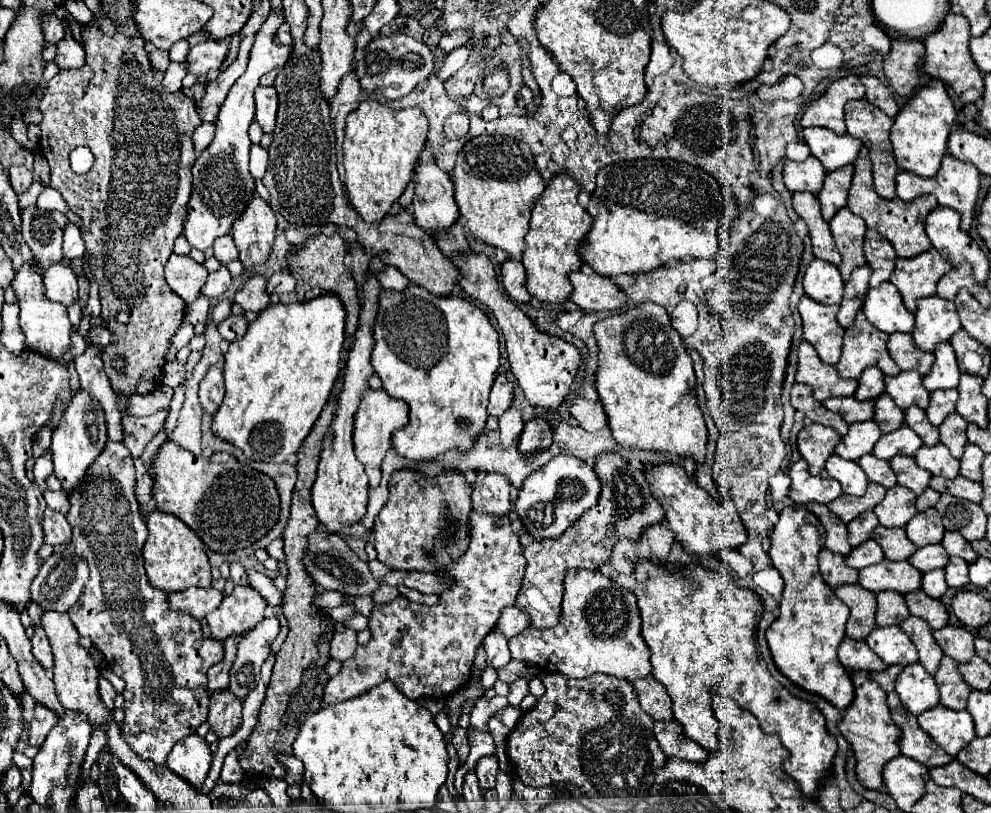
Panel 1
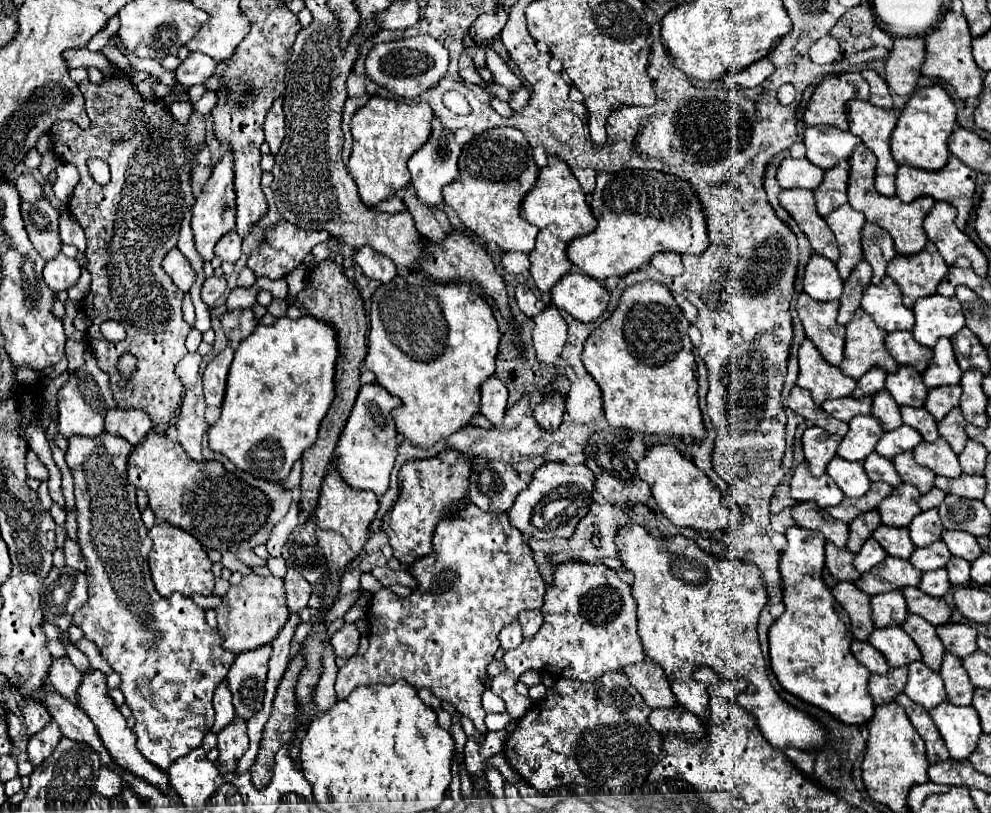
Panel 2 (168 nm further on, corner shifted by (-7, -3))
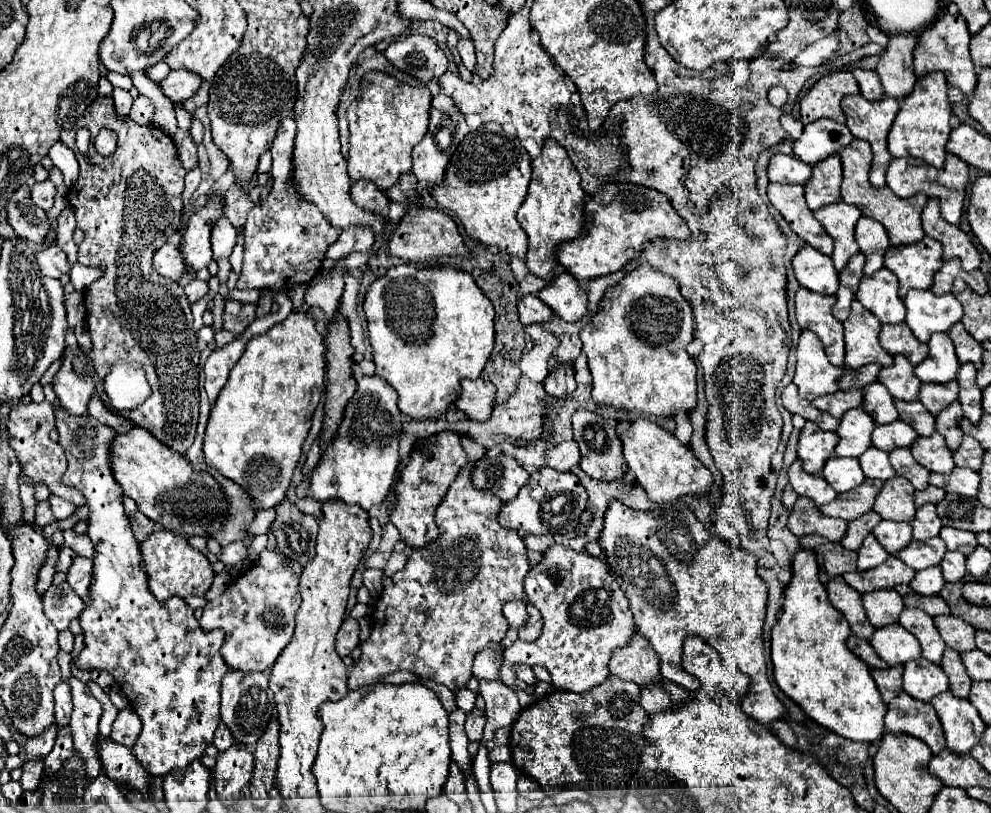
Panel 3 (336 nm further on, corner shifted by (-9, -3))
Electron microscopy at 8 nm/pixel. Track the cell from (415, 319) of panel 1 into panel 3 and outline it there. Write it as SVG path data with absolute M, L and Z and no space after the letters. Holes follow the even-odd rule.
M392 266L366 290L364 314L368 320L376 376L384 378L398 392L400 412L414 420L440 418L460 394L460 380L478 378L494 348L492 302L484 296L484 292L478 288L478 284L468 272L450 266Z

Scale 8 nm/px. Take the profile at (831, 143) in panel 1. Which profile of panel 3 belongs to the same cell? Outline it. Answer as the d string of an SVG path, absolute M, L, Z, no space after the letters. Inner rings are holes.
M822 118L818 122L804 126L804 132L794 142L792 150L796 158L812 166L812 164L818 164L818 160L828 158L830 154L836 154L852 140L854 136L846 128L846 124L838 124L834 120Z

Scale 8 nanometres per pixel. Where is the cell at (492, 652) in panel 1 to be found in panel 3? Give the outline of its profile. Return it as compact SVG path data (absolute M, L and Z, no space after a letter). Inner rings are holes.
M510 600L504 604L504 616L508 620L510 626L514 628L520 628L526 620L528 620L528 614L526 614L526 602L522 600Z

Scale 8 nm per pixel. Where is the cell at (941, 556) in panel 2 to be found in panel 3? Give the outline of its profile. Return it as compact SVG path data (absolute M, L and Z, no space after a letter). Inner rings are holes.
M934 536L934 538L924 540L924 542L912 540L906 548L896 552L894 556L918 572L918 570L924 570L928 566L938 566L944 554L946 554L944 540L940 536Z

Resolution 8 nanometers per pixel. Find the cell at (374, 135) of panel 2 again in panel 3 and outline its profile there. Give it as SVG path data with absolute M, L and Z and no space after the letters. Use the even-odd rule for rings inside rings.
M372 70L360 84L358 98L348 106L350 150L348 176L352 182L370 180L380 190L390 188L400 174L412 168L412 148L428 130L428 108L432 94L426 86L410 86L386 72Z

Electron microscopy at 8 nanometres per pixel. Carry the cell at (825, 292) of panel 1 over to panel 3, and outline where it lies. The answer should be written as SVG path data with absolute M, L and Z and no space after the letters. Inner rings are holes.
M804 246L792 258L792 268L798 284L818 294L836 294L838 290L838 272L830 260L822 252L812 246Z

